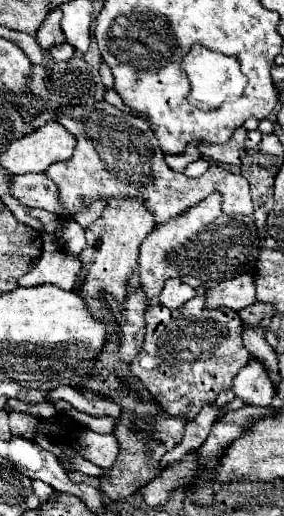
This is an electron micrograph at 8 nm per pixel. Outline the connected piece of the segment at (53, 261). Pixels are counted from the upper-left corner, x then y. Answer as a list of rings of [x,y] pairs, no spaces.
[[[65,250],[53,253],[43,252],[36,268],[20,278],[20,286],[36,286],[36,284],[54,284],[64,290],[70,290],[80,272],[80,264],[76,258]]]

